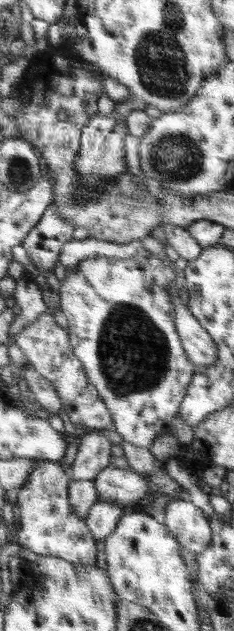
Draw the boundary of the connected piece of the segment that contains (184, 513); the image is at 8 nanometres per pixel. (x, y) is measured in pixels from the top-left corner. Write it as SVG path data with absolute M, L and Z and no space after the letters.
M174 499L164 508L165 525L178 543L200 553L211 542L212 532L204 512L190 500Z

